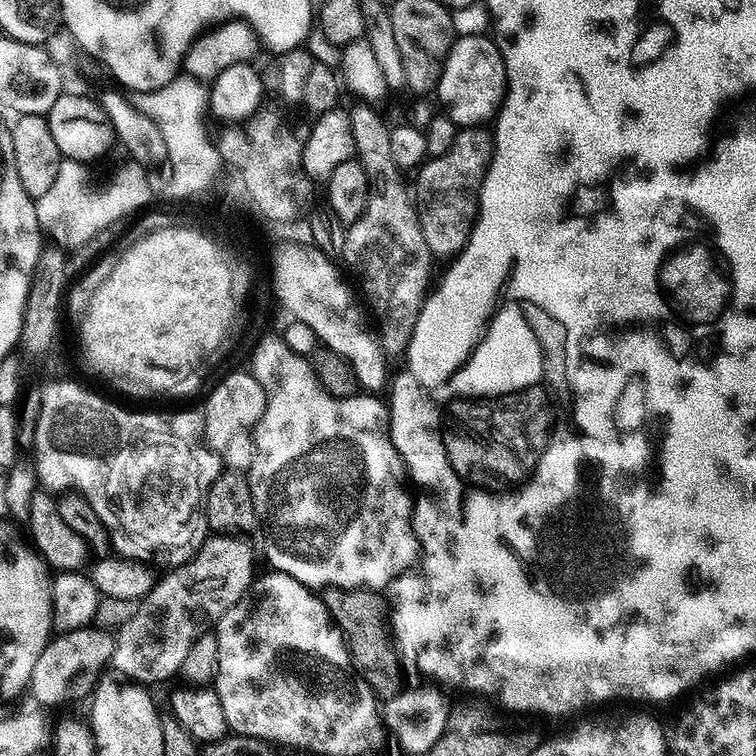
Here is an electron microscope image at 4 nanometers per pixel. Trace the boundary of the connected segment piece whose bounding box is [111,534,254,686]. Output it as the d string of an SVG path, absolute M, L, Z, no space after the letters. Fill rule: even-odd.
M219 534L211 538L213 540L205 539L195 549L193 560L178 565L161 580L159 577L137 603L134 618L115 633L111 667L117 668L115 671L123 679L153 686L172 675L175 677L196 640L219 624L220 619L248 593L254 571L252 548L247 539Z

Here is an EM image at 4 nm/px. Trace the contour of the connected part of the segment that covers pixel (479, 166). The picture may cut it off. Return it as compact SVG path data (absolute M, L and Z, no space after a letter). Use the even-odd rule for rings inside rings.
M461 127L457 131L454 146L450 146L446 154L425 159L415 173L414 192L422 201L418 208L420 225L426 237L426 246L430 246L433 257L456 258L467 247L468 236L472 233L476 214L480 211L477 190L484 185L493 143L493 133L487 127Z

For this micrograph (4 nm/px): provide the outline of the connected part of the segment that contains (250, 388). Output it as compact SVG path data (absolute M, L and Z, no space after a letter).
M251 371L232 372L212 388L202 407L204 442L215 452L221 465L232 470L247 470L256 456L254 433L266 406L264 388L252 377Z

